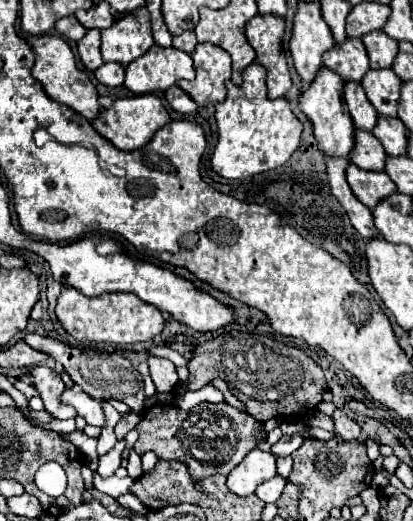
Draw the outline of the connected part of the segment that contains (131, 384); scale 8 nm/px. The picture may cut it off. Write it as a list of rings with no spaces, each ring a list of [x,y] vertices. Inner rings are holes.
[[[26,334],[22,338],[28,346],[34,350],[40,350],[48,356],[52,356],[58,364],[64,366],[64,372],[92,398],[98,400],[120,400],[128,404],[134,412],[140,412],[144,408],[144,382],[142,374],[134,370],[130,360],[122,358],[120,354],[108,354],[94,348],[74,348],[62,340],[56,340],[52,336],[40,336],[40,334]]]

